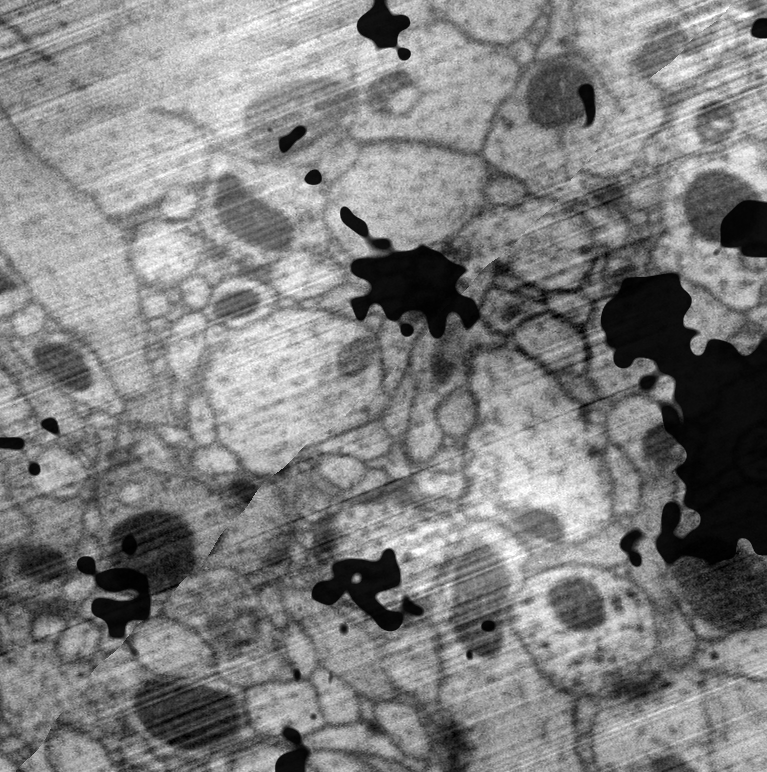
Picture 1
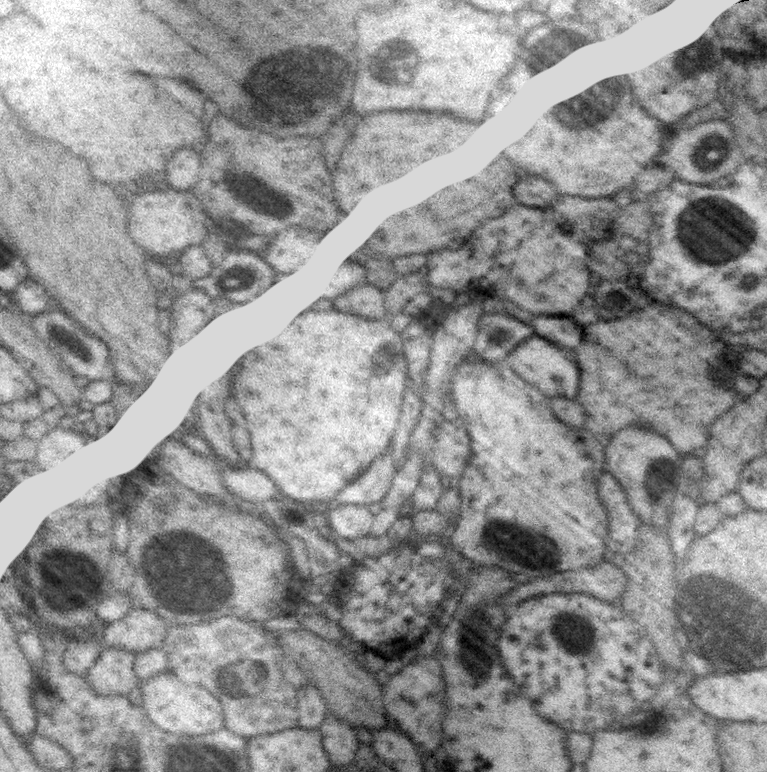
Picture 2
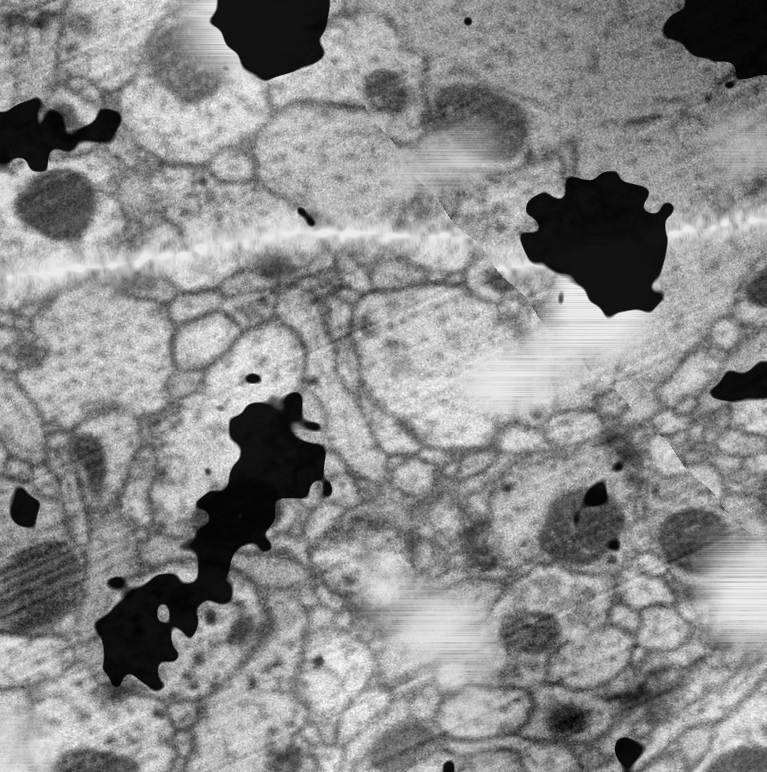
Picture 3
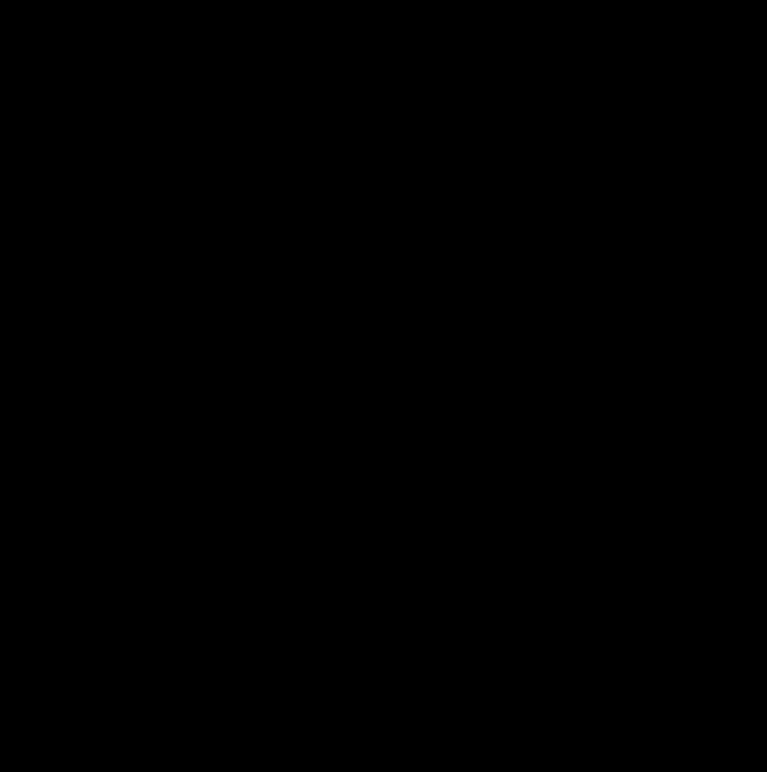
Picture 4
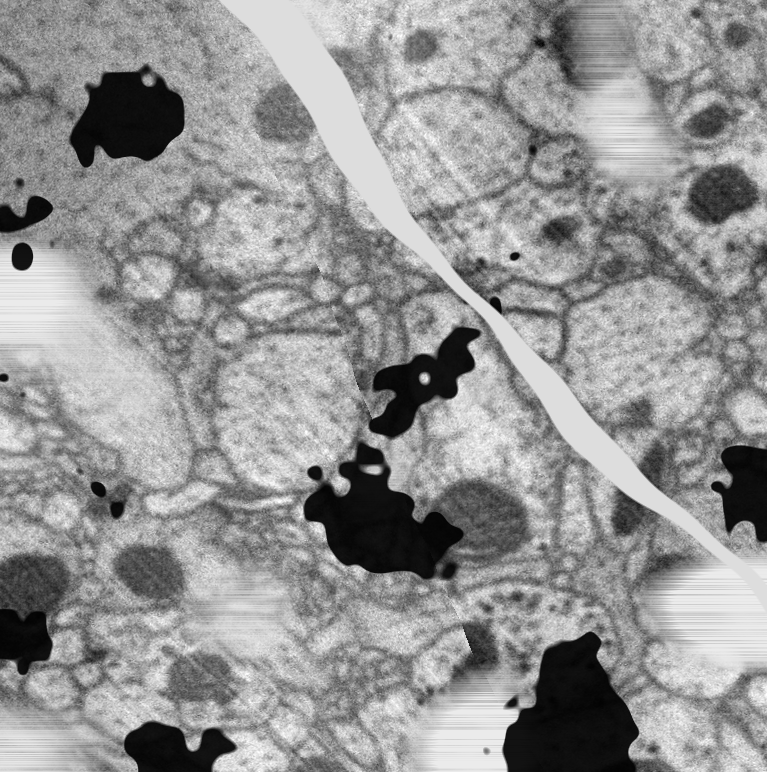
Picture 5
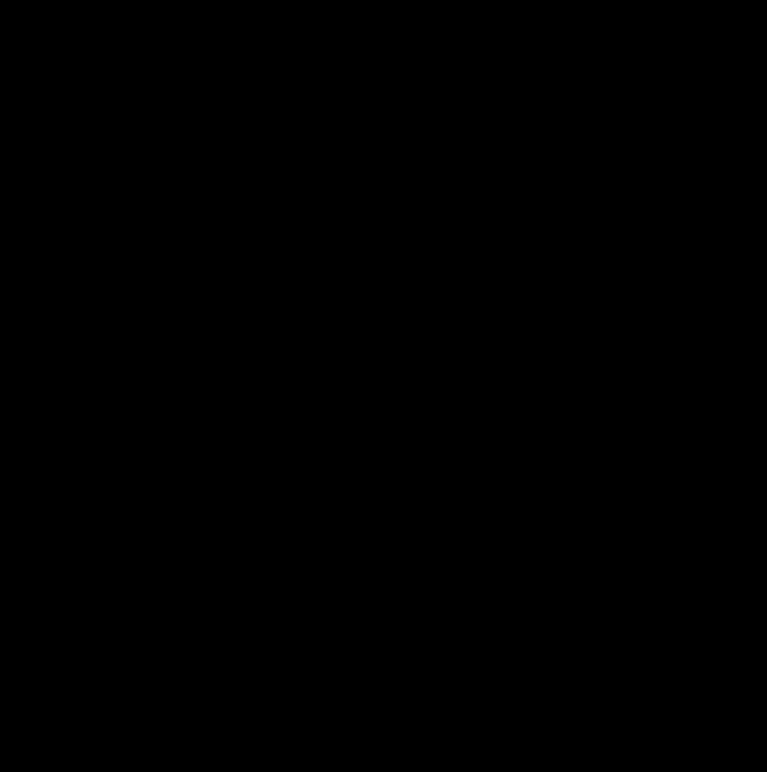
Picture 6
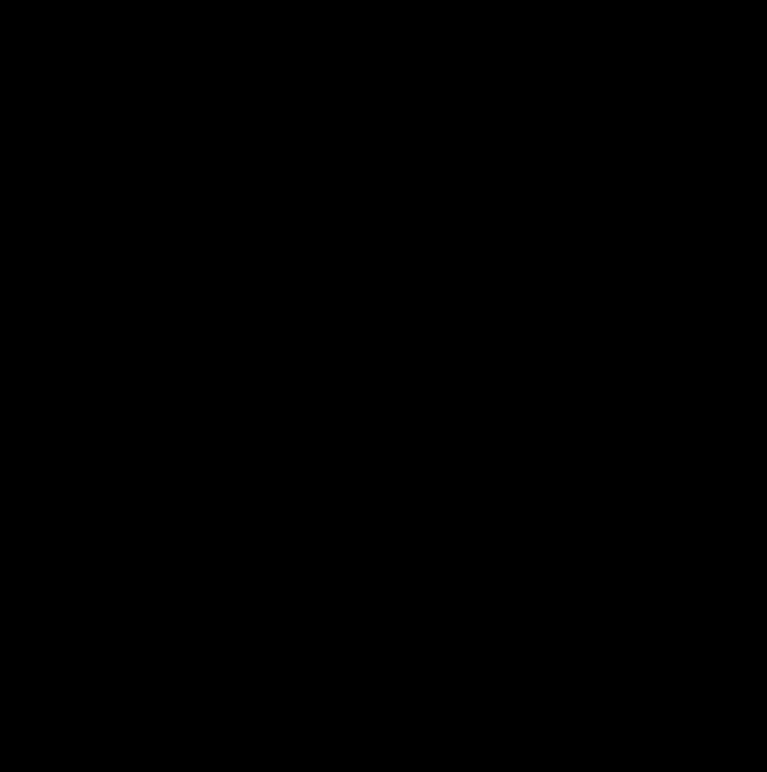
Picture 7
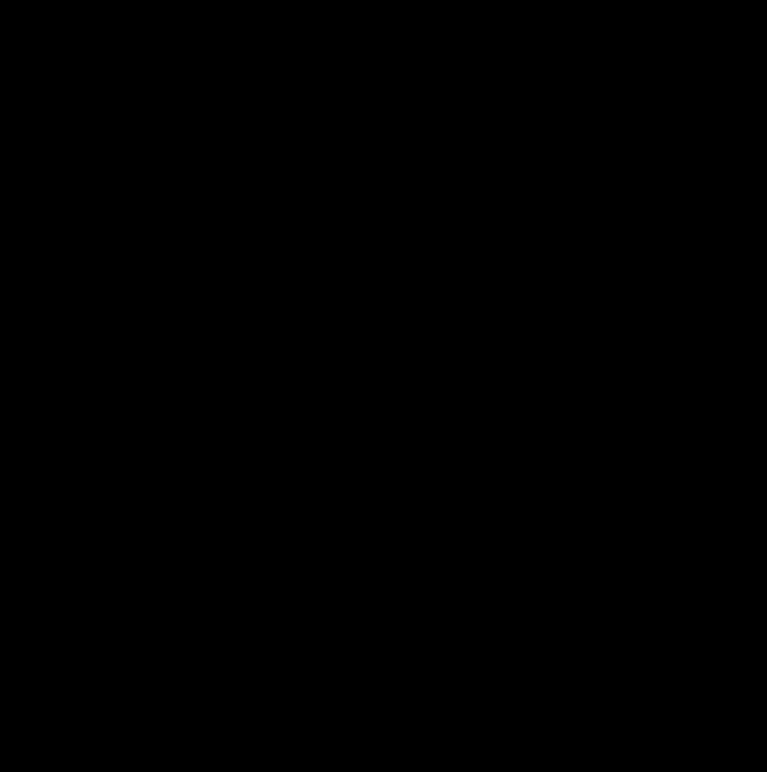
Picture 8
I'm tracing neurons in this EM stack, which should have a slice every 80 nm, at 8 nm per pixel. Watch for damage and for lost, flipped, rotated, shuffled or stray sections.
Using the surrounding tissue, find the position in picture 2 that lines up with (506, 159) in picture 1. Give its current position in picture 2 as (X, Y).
(529, 157)

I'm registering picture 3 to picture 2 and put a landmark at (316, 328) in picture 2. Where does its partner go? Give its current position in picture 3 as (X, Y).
(436, 296)

